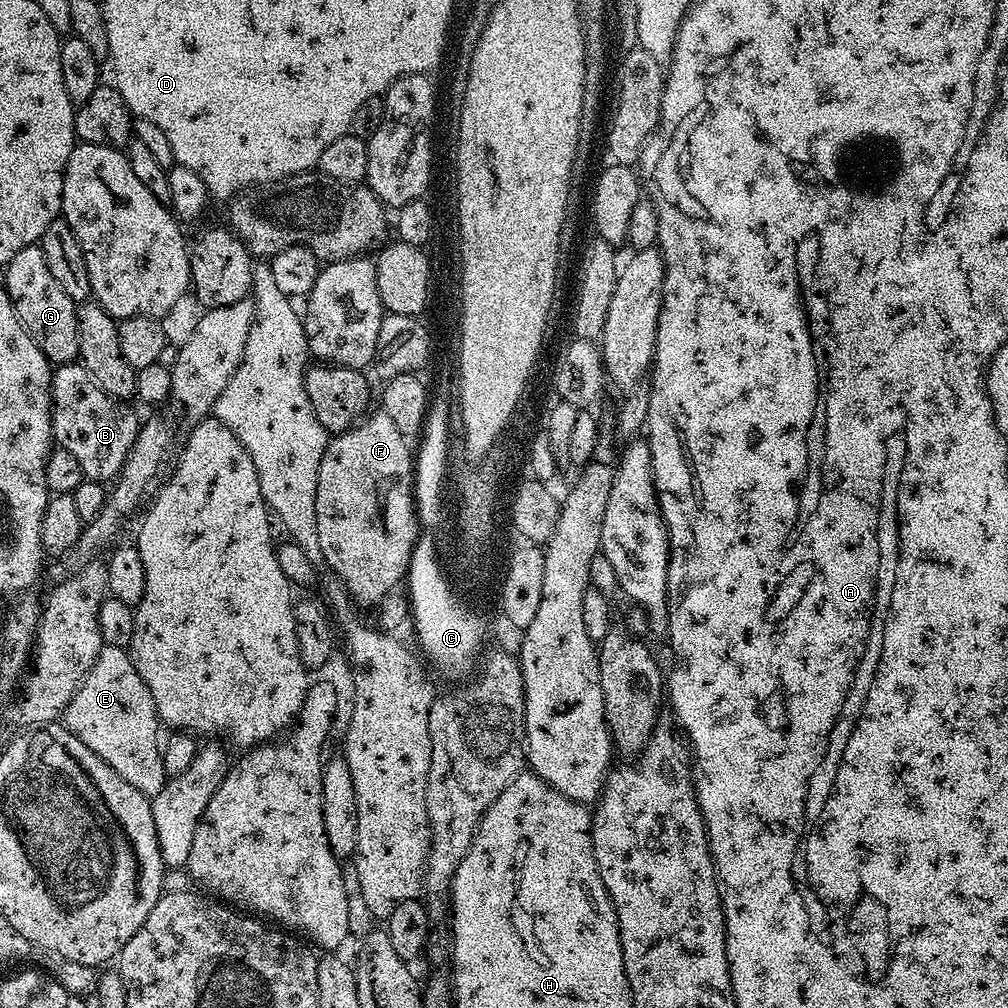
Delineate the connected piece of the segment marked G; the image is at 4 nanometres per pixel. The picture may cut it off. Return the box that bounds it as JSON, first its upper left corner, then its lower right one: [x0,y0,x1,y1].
[2,246,80,366]

